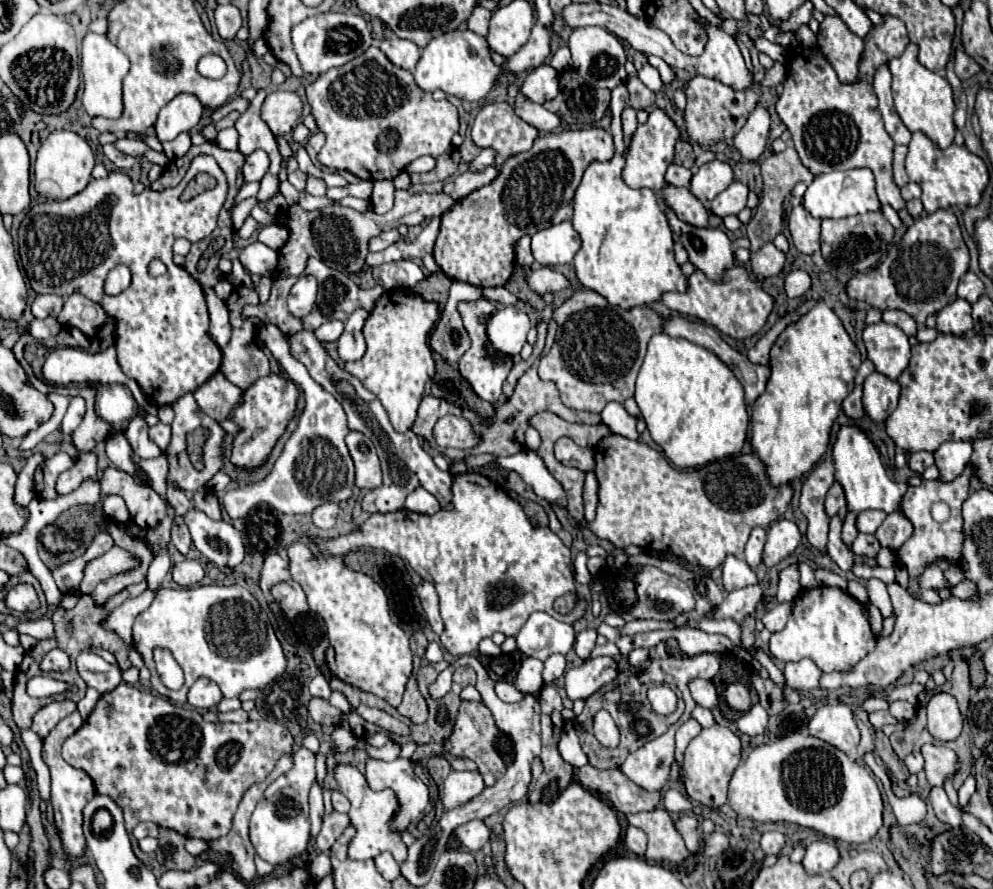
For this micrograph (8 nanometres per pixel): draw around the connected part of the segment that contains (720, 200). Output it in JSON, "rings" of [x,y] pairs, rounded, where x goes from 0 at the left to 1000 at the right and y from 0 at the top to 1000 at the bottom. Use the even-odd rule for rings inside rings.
{"rings":[[[737,205],[729,216],[725,216],[719,225],[715,225],[713,236],[723,245],[731,245],[735,241],[743,241],[751,234],[753,211],[747,205]]]}

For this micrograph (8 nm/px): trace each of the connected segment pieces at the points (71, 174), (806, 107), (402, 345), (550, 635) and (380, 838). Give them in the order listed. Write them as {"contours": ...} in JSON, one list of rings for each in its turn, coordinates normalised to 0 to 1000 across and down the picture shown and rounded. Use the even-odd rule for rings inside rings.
{"contours":[[[[54,146],[40,162],[34,184],[34,209],[36,216],[48,225],[66,225],[87,211],[91,193],[95,189],[95,169],[85,155],[70,146]]],[[[888,18],[890,25],[878,29],[870,40],[870,56],[866,63],[866,81],[858,94],[844,90],[838,72],[826,61],[822,52],[810,54],[802,52],[792,56],[792,92],[790,101],[781,115],[781,126],[798,151],[800,166],[806,173],[810,187],[820,196],[856,191],[856,189],[876,189],[882,198],[882,218],[888,229],[896,229],[900,236],[912,232],[906,220],[906,211],[898,202],[898,169],[900,160],[890,146],[882,106],[878,101],[882,79],[896,65],[910,58],[914,52],[912,29],[902,18]]],[[[407,326],[387,328],[367,364],[367,380],[371,389],[367,403],[348,407],[346,412],[348,418],[363,425],[367,436],[381,445],[397,484],[401,486],[415,481],[427,434],[439,418],[431,380],[441,355],[443,349],[439,340],[427,340],[423,333],[413,333]]],[[[538,688],[522,711],[520,722],[524,733],[547,744],[558,733],[574,733],[578,727],[578,718],[580,713],[574,702],[568,702],[554,691]]],[[[340,859],[338,862],[338,877],[340,877],[340,889],[352,900],[350,920],[352,920],[352,927],[359,931],[359,938],[350,949],[350,965],[371,967],[371,965],[379,965],[383,958],[391,956],[391,958],[395,958],[397,967],[401,972],[405,972],[411,963],[409,949],[405,947],[403,936],[393,931],[393,922],[397,920],[399,911],[403,909],[403,904],[399,902],[399,893],[395,893],[395,889],[385,889],[385,893],[377,891],[371,884],[367,871],[352,859]]]]}

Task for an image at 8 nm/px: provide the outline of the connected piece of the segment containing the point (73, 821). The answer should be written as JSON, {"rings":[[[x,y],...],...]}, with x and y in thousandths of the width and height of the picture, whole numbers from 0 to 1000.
{"rings":[[[73,801],[68,808],[64,808],[44,832],[44,841],[42,841],[42,853],[50,864],[50,873],[52,873],[52,891],[50,891],[50,904],[54,911],[54,927],[58,931],[60,938],[60,947],[62,947],[62,956],[66,967],[75,967],[75,965],[83,965],[87,958],[87,947],[85,947],[85,938],[83,938],[83,911],[85,907],[95,898],[97,889],[95,882],[91,877],[91,873],[85,866],[79,866],[75,862],[70,862],[68,857],[64,857],[60,841],[62,835],[73,828],[81,817],[85,814],[85,810],[81,808],[79,801]]]}

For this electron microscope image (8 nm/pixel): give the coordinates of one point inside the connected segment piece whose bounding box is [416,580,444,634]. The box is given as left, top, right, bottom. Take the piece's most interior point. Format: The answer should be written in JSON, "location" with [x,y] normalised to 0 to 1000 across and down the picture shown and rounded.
{"location":[429,667]}

